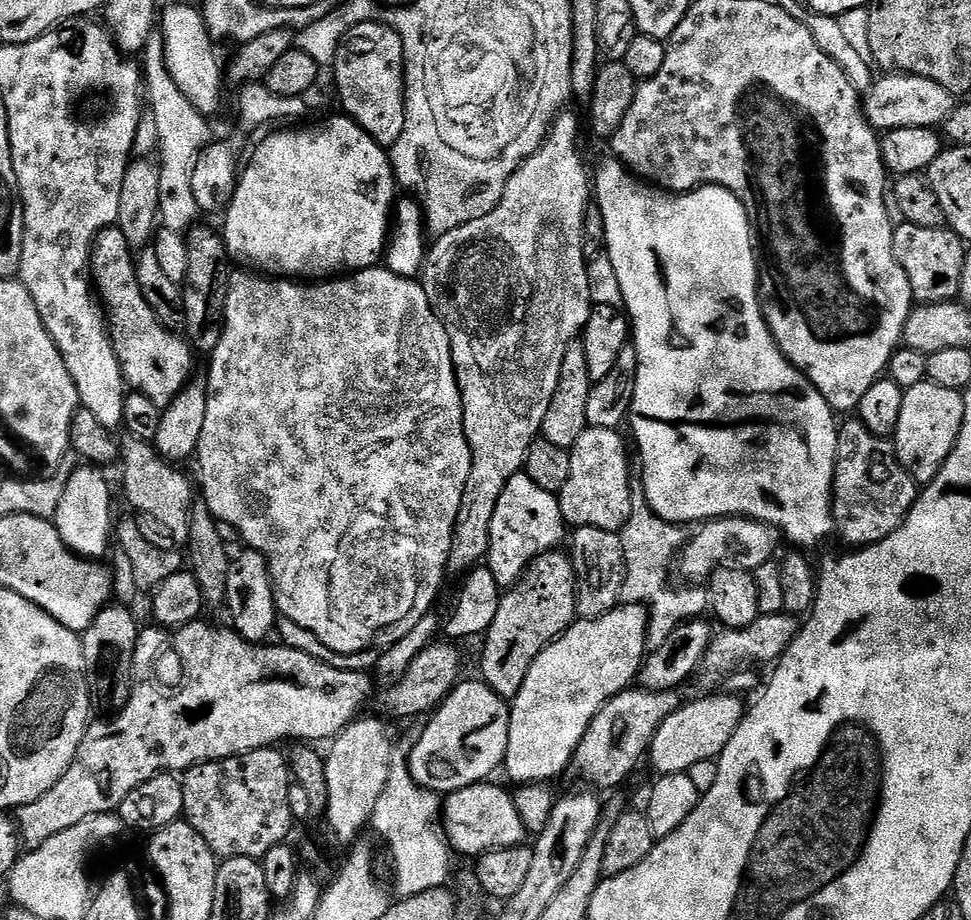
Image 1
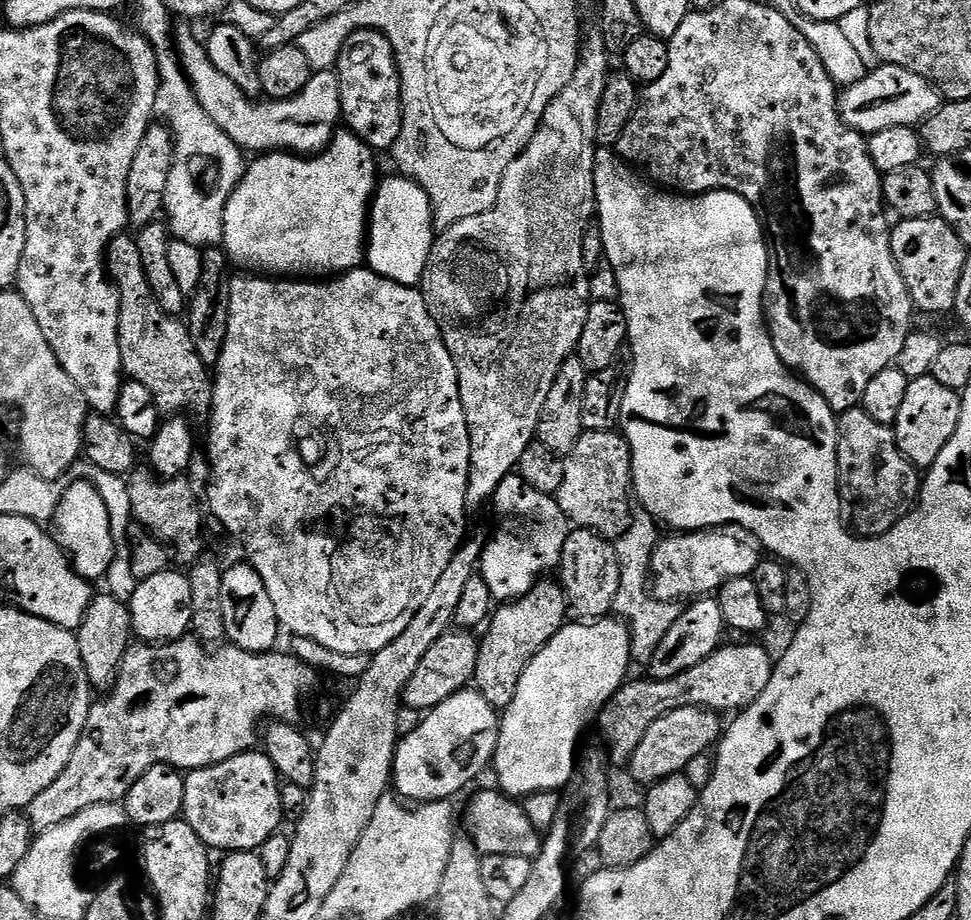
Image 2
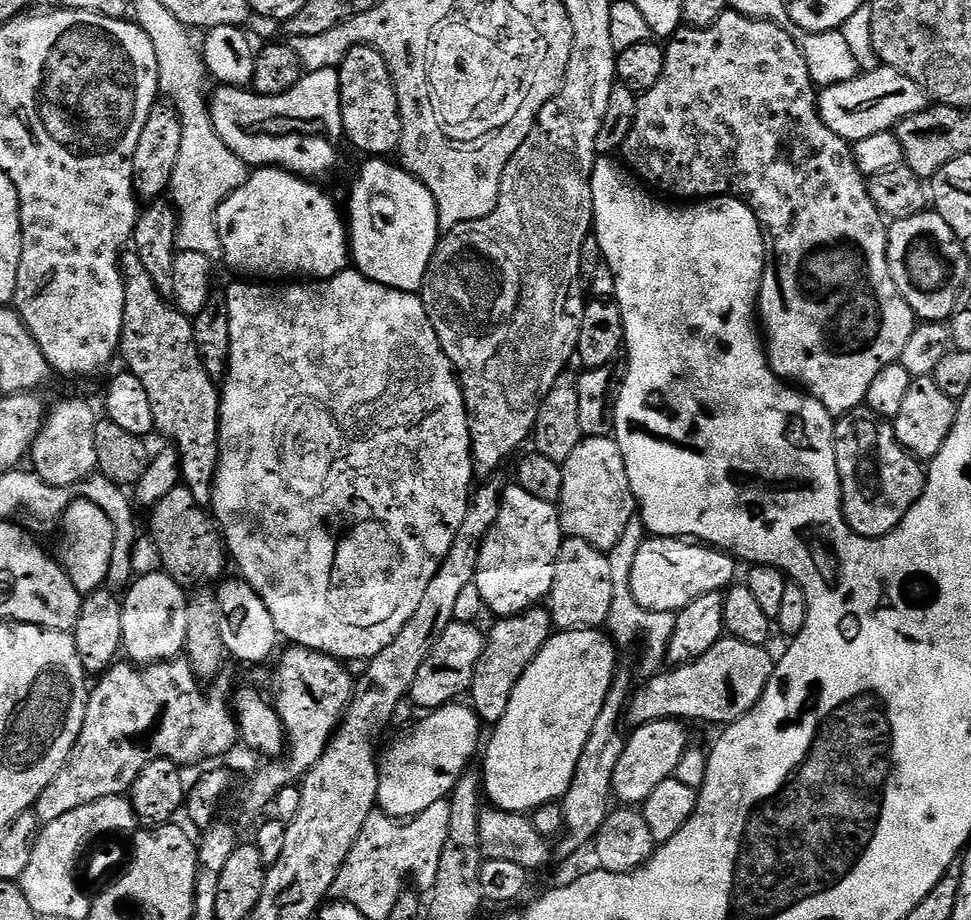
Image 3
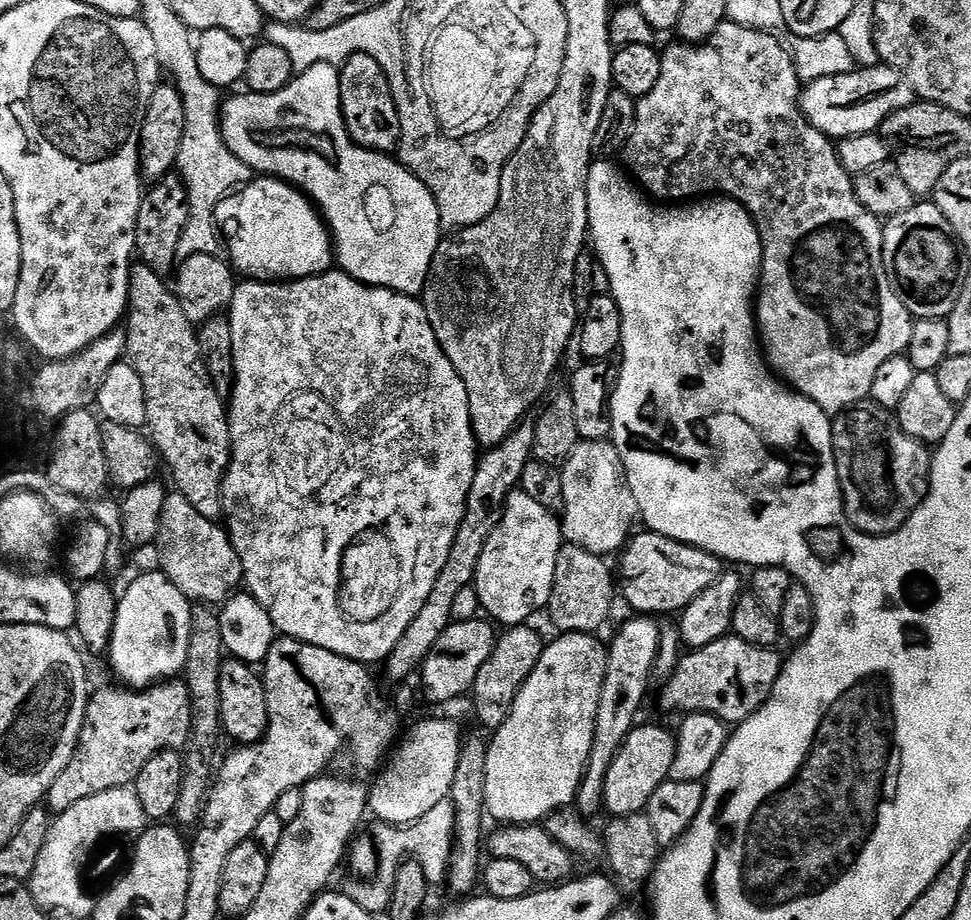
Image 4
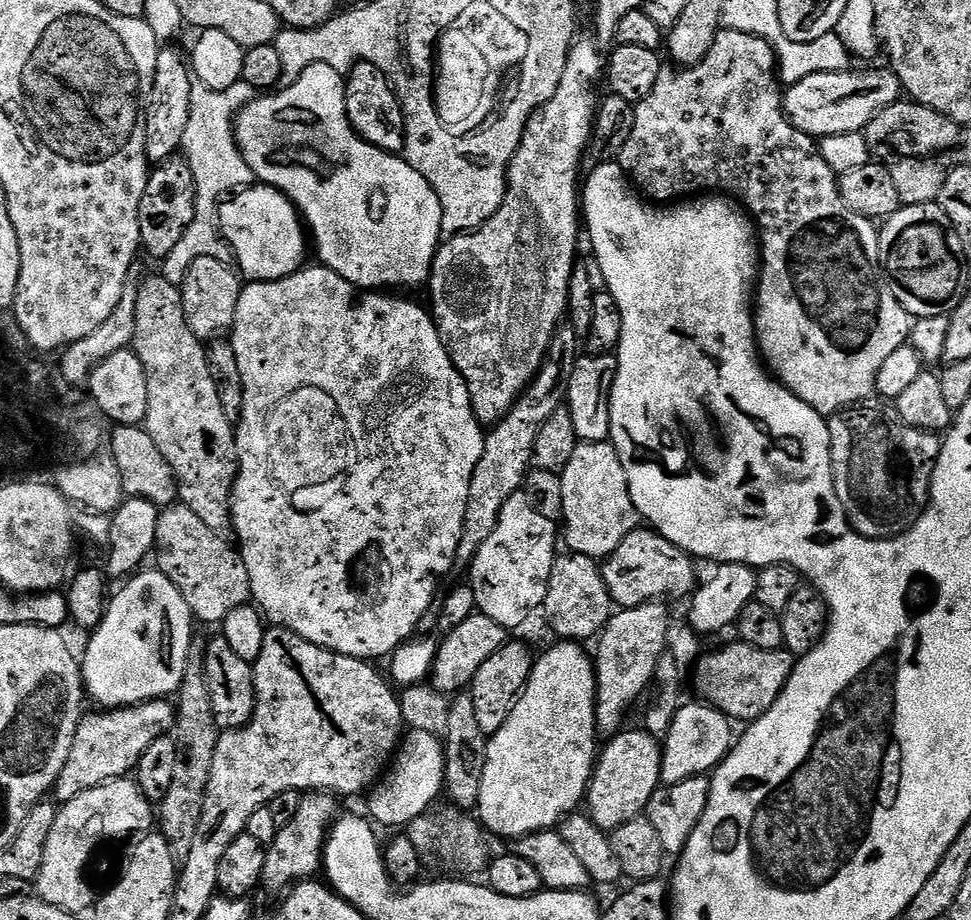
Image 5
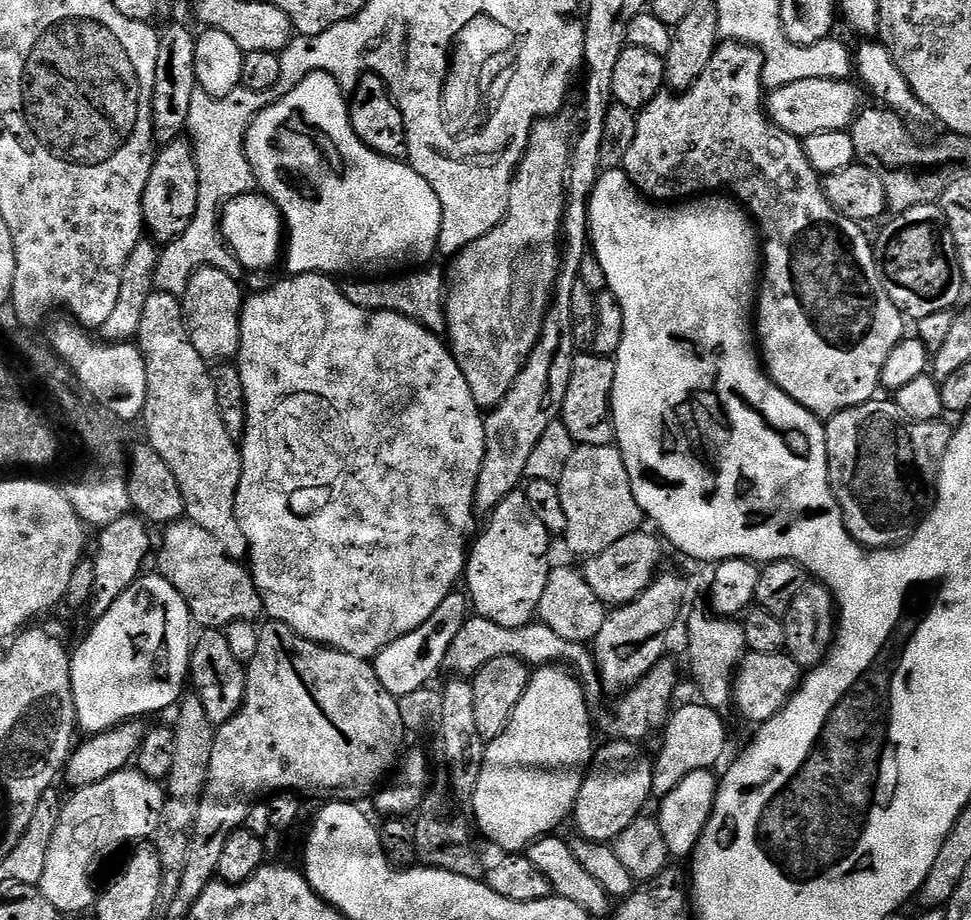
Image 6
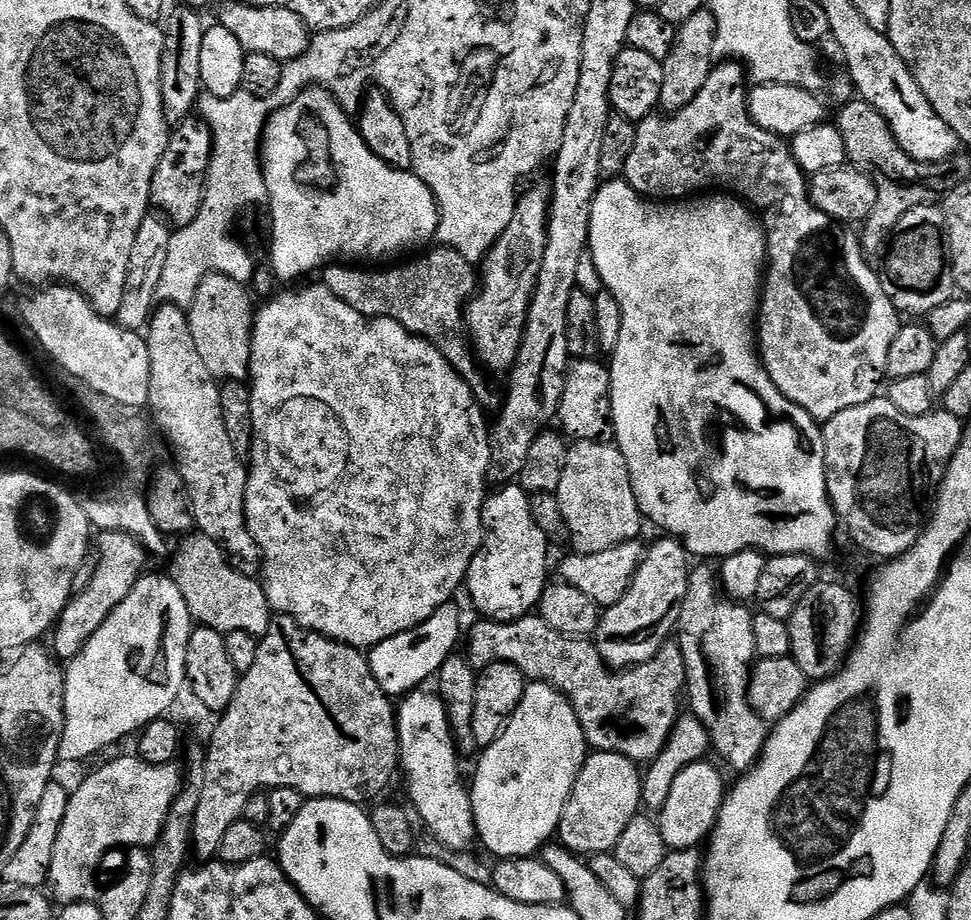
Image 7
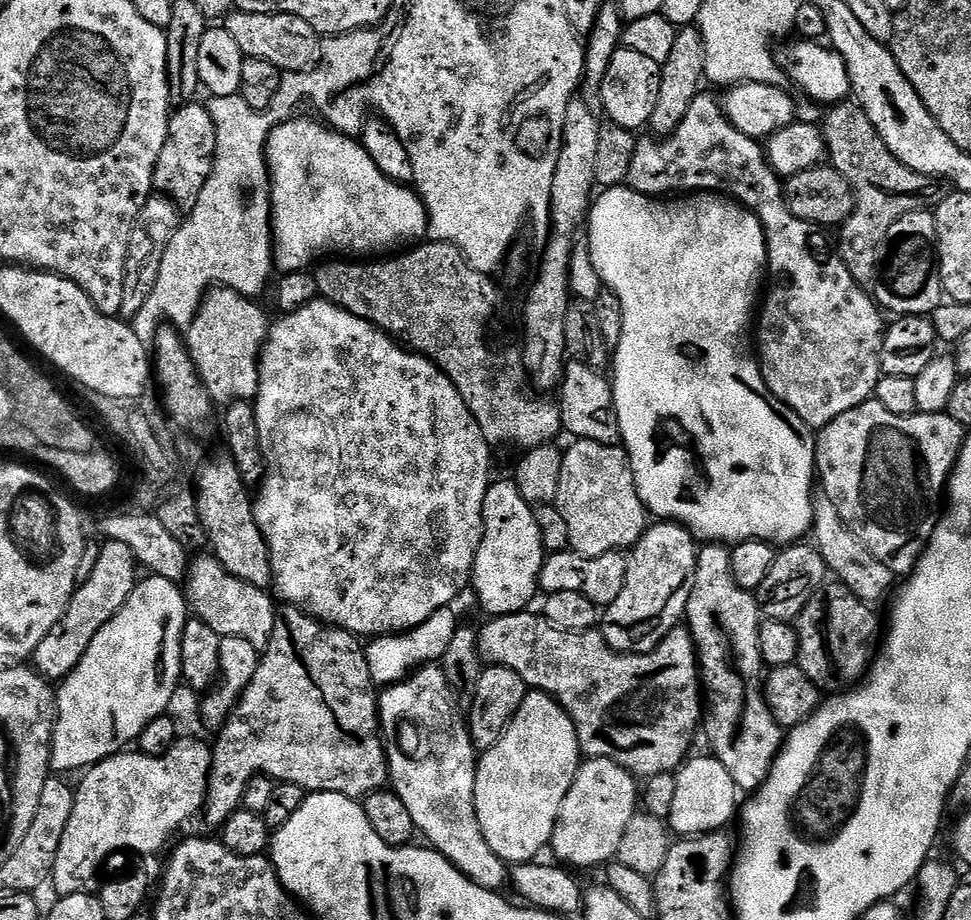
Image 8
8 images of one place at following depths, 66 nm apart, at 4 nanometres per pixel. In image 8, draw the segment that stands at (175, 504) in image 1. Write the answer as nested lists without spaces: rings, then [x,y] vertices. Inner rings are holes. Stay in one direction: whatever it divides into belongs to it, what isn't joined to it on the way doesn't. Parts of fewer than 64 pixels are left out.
[[[200,554],[189,563],[182,591],[191,615],[206,622],[206,626],[210,626],[210,630],[221,637],[246,638],[246,642],[258,650],[263,650],[270,642],[277,610],[277,605],[272,604],[273,597],[268,597],[269,593],[263,588],[255,588],[250,586],[250,582],[242,582],[242,578],[234,578],[234,574],[224,569],[222,562],[218,562],[215,556]]]

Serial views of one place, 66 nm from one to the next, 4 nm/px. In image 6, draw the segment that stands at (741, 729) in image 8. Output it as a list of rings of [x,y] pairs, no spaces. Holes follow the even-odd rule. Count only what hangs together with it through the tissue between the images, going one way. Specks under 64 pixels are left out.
[[[711,611],[696,612],[688,620],[688,664],[696,679],[699,699],[709,708],[724,710],[732,704],[732,677],[745,654],[744,625],[732,618],[713,614]]]

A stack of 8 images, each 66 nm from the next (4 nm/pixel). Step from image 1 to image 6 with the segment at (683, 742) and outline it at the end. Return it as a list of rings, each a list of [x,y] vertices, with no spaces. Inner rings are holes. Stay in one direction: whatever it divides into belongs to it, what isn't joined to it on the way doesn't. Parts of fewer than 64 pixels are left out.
[[[609,739],[595,749],[591,764],[588,765],[582,790],[578,790],[578,798],[574,809],[574,821],[576,820],[575,831],[588,840],[596,840],[600,844],[606,844],[618,838],[630,822],[637,820],[645,811],[644,803],[652,796],[652,760],[644,757],[639,752],[637,745],[631,740]]]

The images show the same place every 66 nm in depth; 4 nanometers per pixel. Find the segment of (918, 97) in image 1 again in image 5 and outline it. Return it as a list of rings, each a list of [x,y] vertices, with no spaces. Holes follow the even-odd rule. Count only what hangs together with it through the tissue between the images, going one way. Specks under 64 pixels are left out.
[[[815,72],[784,92],[784,113],[795,128],[807,136],[823,138],[834,134],[863,132],[886,106],[901,99],[900,80],[895,72]]]

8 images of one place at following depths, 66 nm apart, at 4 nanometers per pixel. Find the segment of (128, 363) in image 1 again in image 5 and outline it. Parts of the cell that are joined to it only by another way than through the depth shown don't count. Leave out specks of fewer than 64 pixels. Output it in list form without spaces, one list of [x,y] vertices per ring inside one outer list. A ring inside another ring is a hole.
[[[163,274],[141,279],[132,348],[146,370],[148,405],[142,426],[173,470],[179,503],[194,510],[210,530],[231,533],[232,487],[240,469],[236,429],[222,411],[205,345],[186,326],[180,289]]]

